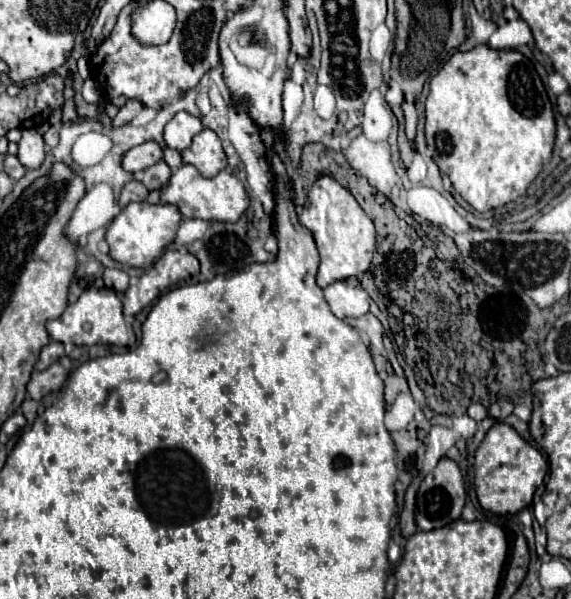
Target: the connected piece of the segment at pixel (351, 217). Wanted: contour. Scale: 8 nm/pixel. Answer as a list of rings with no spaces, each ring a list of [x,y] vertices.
[[[320,177],[312,185],[304,211],[300,215],[300,223],[312,231],[318,245],[320,267],[316,279],[322,289],[334,281],[356,277],[370,269],[374,253],[374,223],[356,203],[352,193],[332,177]]]

